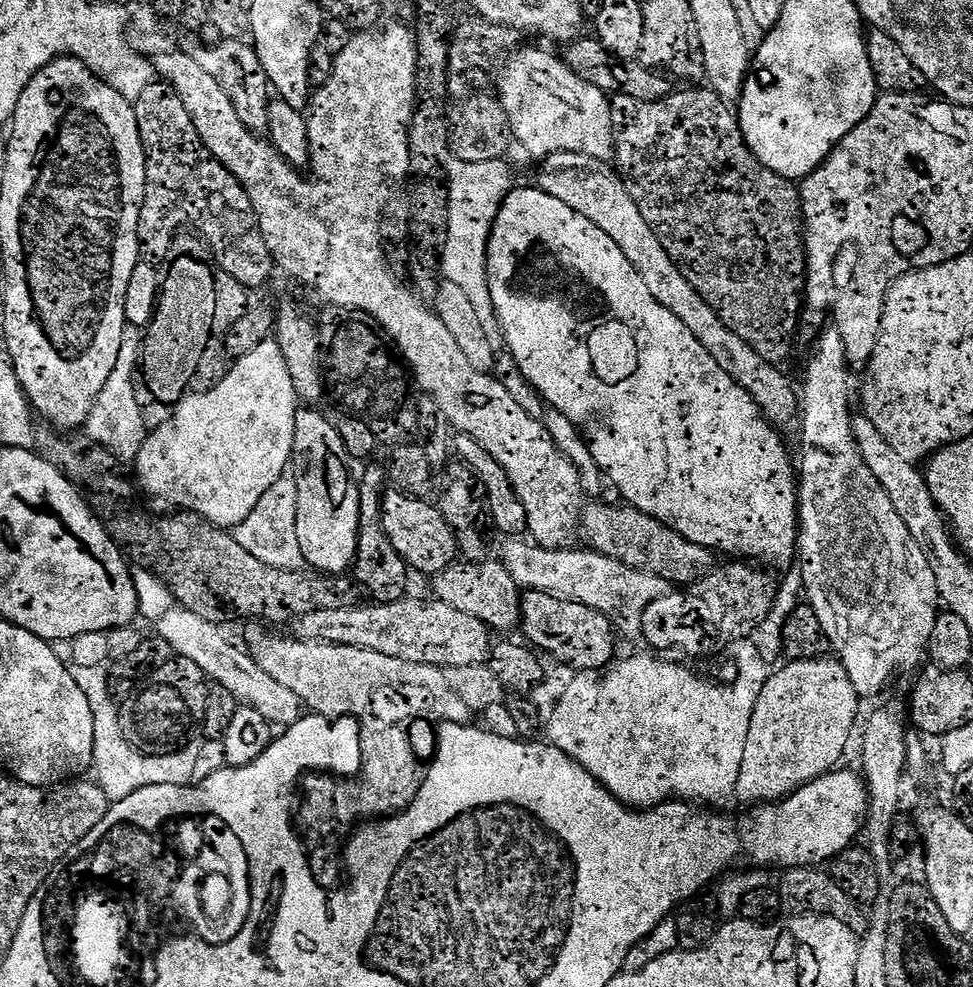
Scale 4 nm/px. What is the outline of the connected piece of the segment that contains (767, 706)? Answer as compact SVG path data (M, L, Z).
M836 657L787 661L785 665L769 675L751 715L746 751L734 793L735 799L748 802L750 806L783 800L802 785L833 771L846 750L858 716L858 706L862 704L845 667Z

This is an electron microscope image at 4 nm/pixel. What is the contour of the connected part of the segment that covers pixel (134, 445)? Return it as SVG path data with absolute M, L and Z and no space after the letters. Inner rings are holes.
M131 326L125 327L122 334L122 350L118 362L114 366L114 374L102 386L102 394L98 394L96 405L92 408L100 412L100 420L88 420L86 434L92 443L101 444L109 448L116 456L123 457L124 452L135 453L146 442L150 429L142 423L145 409L140 409L140 400L136 397L136 384L132 381L132 375L137 375L138 361L142 356L142 332L141 329Z

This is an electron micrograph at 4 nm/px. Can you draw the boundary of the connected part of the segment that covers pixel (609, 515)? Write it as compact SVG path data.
M600 502L585 503L584 513L580 515L579 531L588 539L586 544L592 551L616 559L636 571L658 575L673 586L692 586L713 571L716 558L708 548L682 538L676 531L634 507L611 508L608 504L596 503Z

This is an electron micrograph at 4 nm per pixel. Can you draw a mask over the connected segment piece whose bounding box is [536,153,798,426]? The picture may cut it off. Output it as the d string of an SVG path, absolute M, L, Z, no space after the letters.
M578 153L552 154L545 159L543 166L536 180L537 185L552 198L565 203L584 218L589 218L590 222L594 222L603 233L618 243L627 260L638 270L654 300L666 306L666 310L670 310L670 314L674 314L678 322L682 322L682 326L686 326L686 330L690 330L690 334L694 334L694 338L706 346L706 354L710 354L710 358L714 358L714 362L718 362L718 366L722 366L722 370L726 370L726 374L730 374L738 386L748 391L769 424L781 426L792 419L795 421L798 416L797 389L796 392L792 389L791 382L780 373L781 369L777 365L766 362L766 358L750 350L750 346L746 346L738 334L720 327L716 311L704 301L698 290L694 290L694 286L690 286L690 282L686 282L670 254L666 254L657 236L650 230L649 223L642 217L637 203L630 198L619 173L607 161Z

